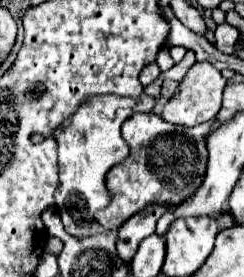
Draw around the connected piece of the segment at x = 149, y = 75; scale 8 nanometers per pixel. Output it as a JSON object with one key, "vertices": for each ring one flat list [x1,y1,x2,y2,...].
{"vertices":[[151,62,147,68,143,68,143,72,139,74,139,82,143,84,143,86,149,86,153,80,157,80,159,78,159,74,161,74,161,70,159,70,159,66,155,64,155,62]]}

